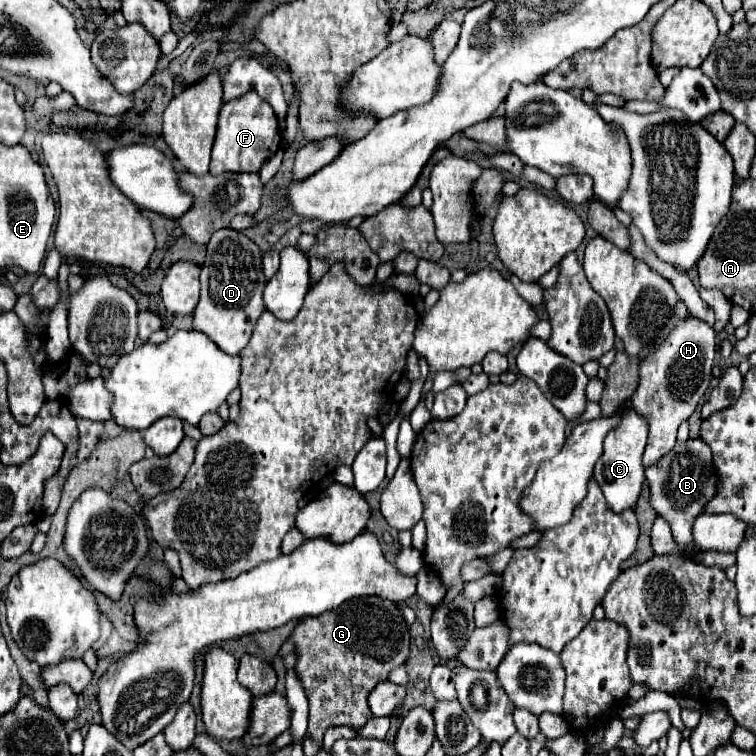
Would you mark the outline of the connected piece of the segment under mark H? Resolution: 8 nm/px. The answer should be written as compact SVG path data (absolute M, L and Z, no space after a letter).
M690 316L686 320L680 320L668 334L668 338L662 344L658 344L652 352L648 352L646 358L642 358L638 388L632 394L630 402L634 410L640 412L650 424L648 446L642 458L644 466L658 462L664 454L668 454L674 448L678 426L692 416L698 402L708 392L714 356L716 356L714 330L706 322Z

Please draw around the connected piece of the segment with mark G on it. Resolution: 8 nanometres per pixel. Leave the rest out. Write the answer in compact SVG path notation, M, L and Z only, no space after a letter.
M378 596L354 598L318 618L302 618L290 640L296 642L296 670L310 702L308 734L322 740L330 726L362 728L370 718L368 694L392 668L408 660L410 634L402 610Z

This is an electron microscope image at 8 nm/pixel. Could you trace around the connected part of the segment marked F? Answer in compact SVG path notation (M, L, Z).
M256 92L244 94L242 98L234 98L226 102L220 110L210 174L220 176L224 172L258 172L260 166L278 152L280 142L282 136L278 120L272 106L266 100L262 100Z

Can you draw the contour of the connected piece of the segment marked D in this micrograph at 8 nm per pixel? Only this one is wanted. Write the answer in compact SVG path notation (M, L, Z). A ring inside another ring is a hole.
M232 228L218 230L208 242L208 254L202 264L200 282L202 292L192 316L192 330L204 332L226 354L240 354L254 332L256 320L264 312L262 292L266 278L262 272L262 254L258 246L242 232Z

